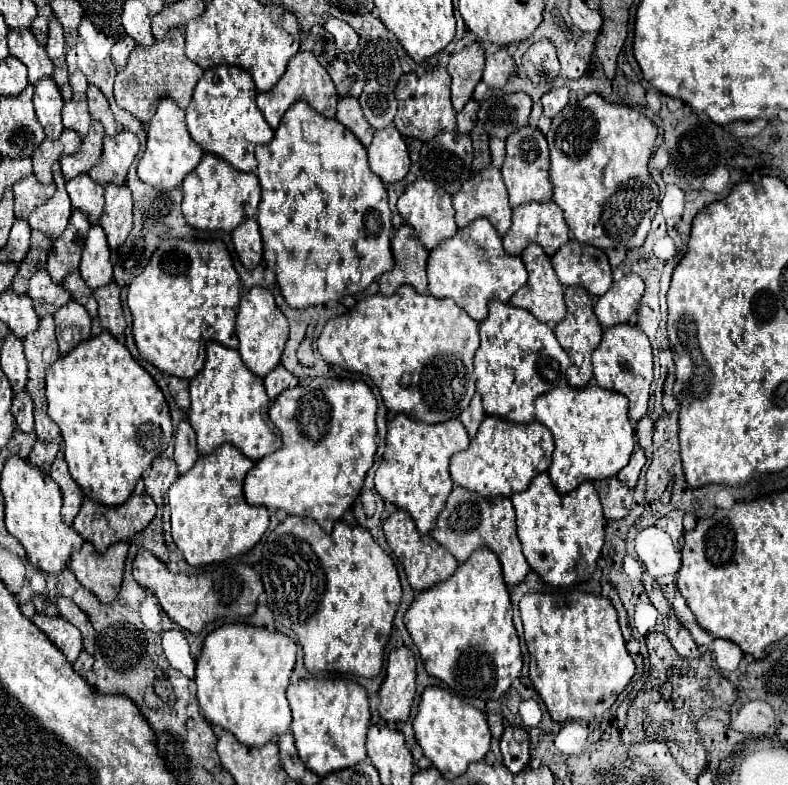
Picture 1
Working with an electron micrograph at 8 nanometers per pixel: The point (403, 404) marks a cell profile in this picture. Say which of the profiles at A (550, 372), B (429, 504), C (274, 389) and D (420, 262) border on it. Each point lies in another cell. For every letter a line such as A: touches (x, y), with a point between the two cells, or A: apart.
A: touches (474, 356)
B: touches (425, 421)
C: apart
D: touches (403, 285)

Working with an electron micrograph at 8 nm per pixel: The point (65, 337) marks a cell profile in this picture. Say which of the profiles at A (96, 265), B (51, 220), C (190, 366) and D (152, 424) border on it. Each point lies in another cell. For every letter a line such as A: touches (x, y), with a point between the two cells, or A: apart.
A: apart
B: apart
C: apart
D: touches (75, 345)

